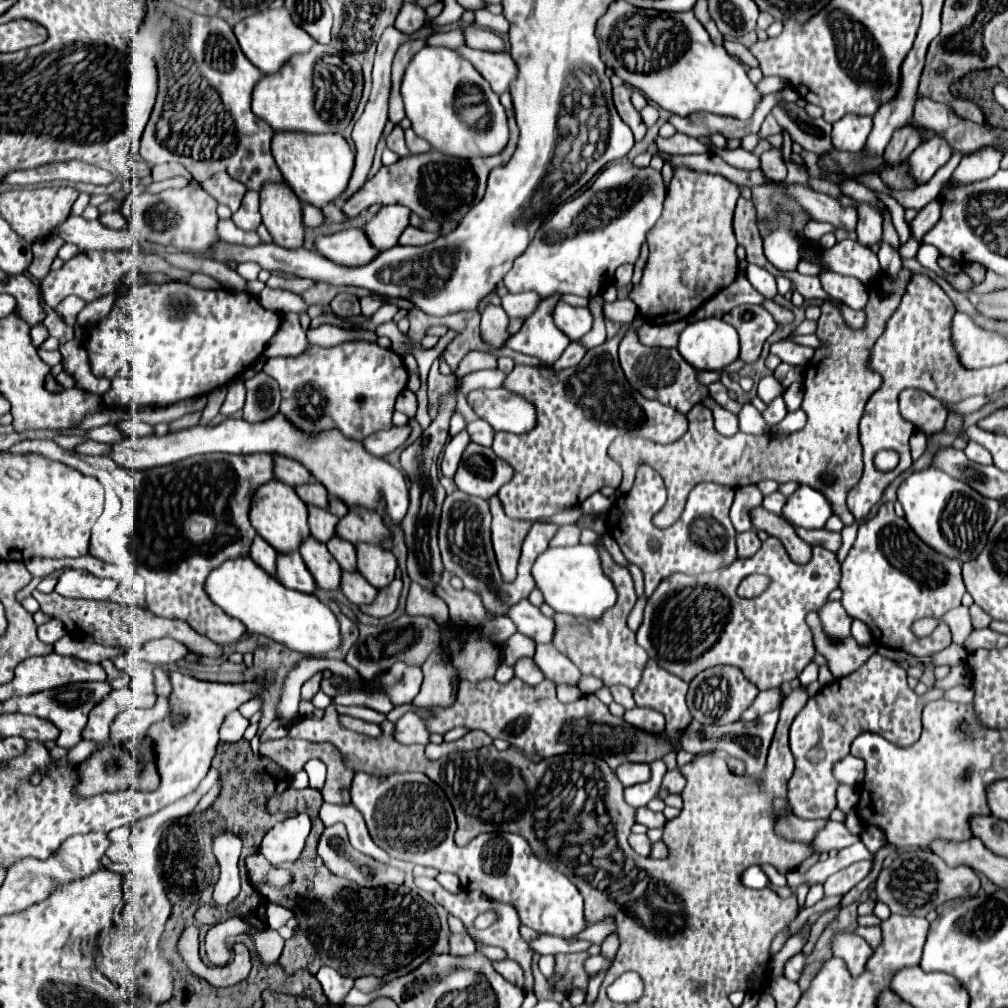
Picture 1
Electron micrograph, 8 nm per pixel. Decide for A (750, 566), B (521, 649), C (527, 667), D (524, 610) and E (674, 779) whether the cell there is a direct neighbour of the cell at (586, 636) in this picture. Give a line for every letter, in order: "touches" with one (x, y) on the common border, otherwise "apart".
A: touches (641, 646)
B: apart
C: apart
D: touches (554, 629)
E: apart

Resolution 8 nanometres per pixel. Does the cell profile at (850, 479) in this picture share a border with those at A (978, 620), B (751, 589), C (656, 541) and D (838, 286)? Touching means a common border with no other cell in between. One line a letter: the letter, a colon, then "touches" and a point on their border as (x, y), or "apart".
A: apart
B: apart
C: touches (667, 492)
D: touches (868, 298)

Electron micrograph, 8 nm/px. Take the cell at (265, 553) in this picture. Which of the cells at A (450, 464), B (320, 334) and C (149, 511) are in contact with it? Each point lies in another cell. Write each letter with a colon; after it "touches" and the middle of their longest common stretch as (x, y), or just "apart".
A: apart
B: apart
C: touches (250, 544)

